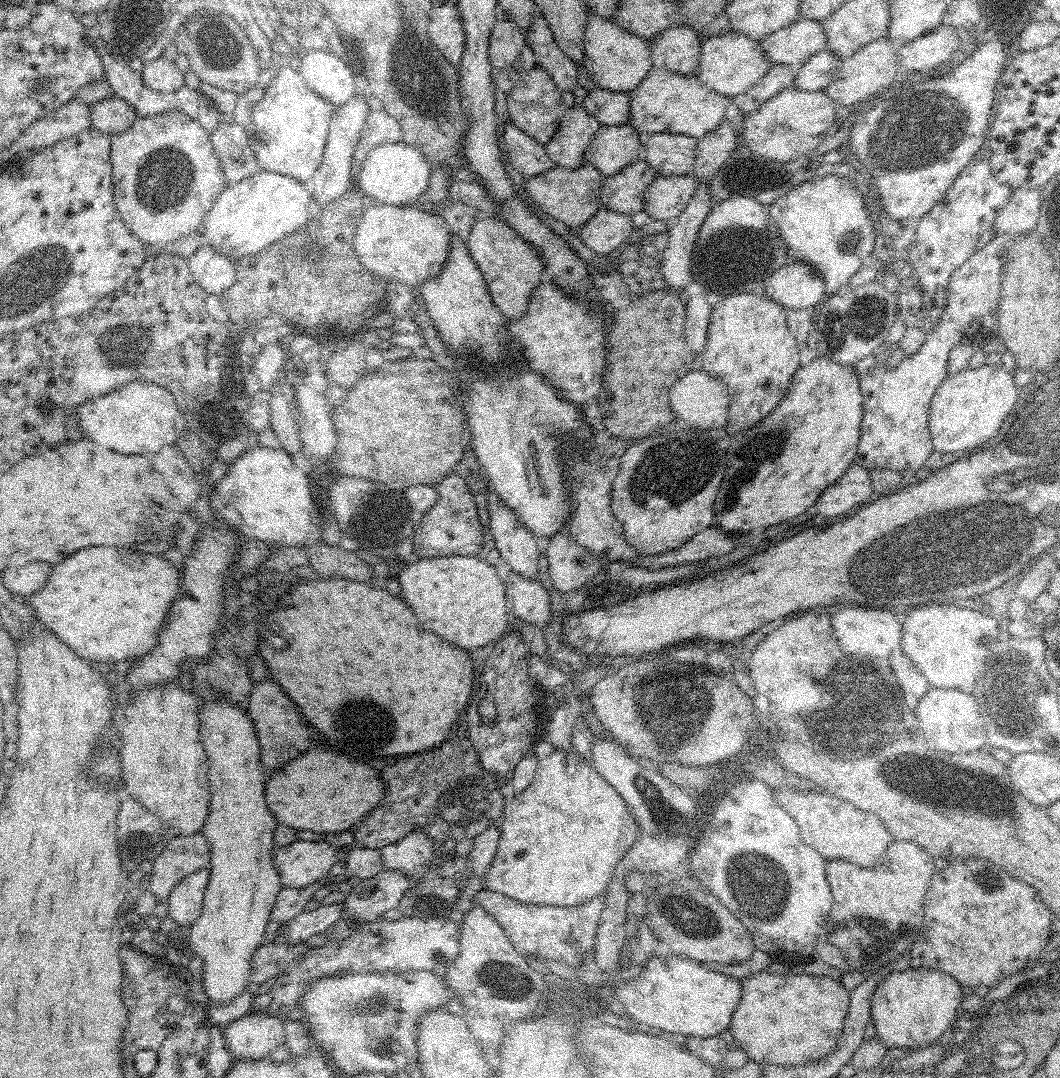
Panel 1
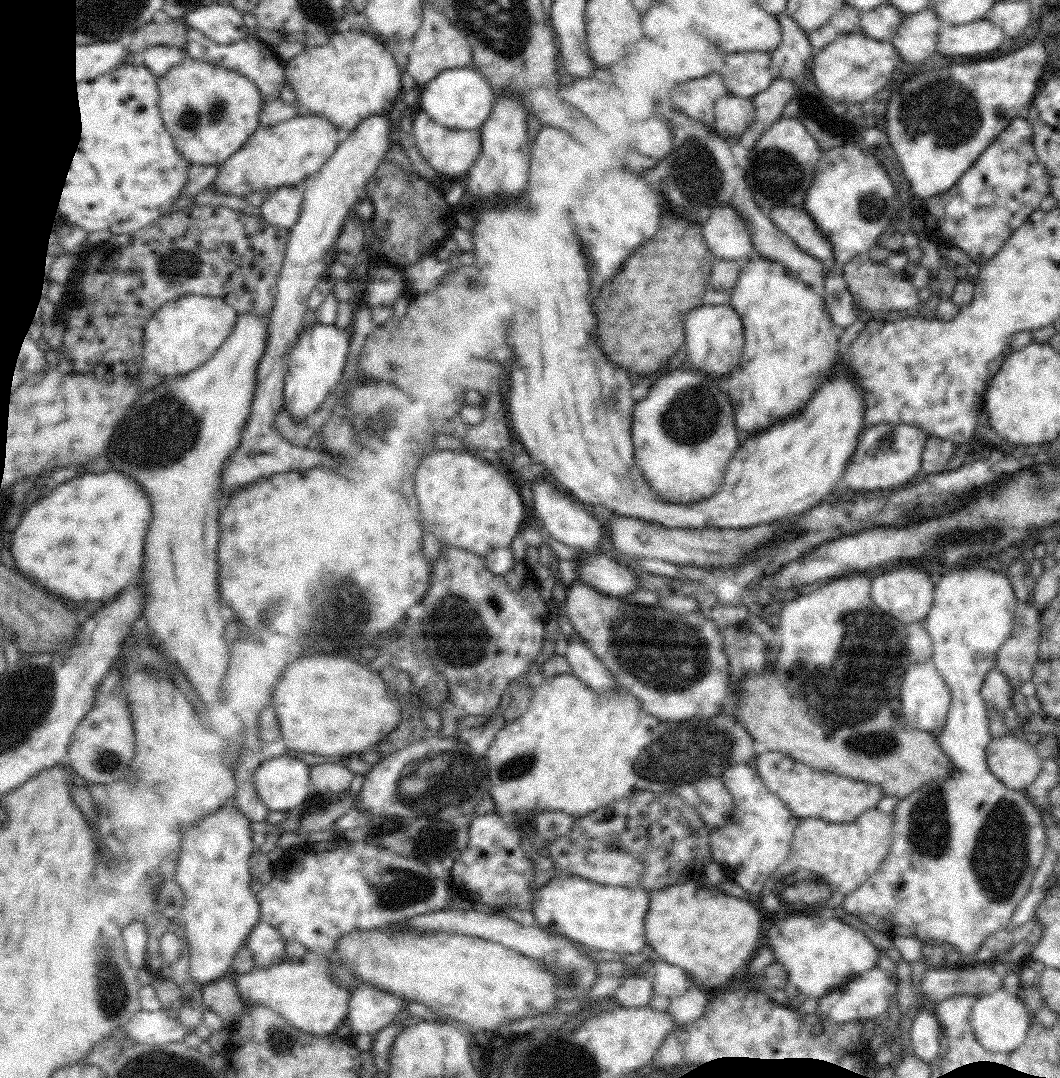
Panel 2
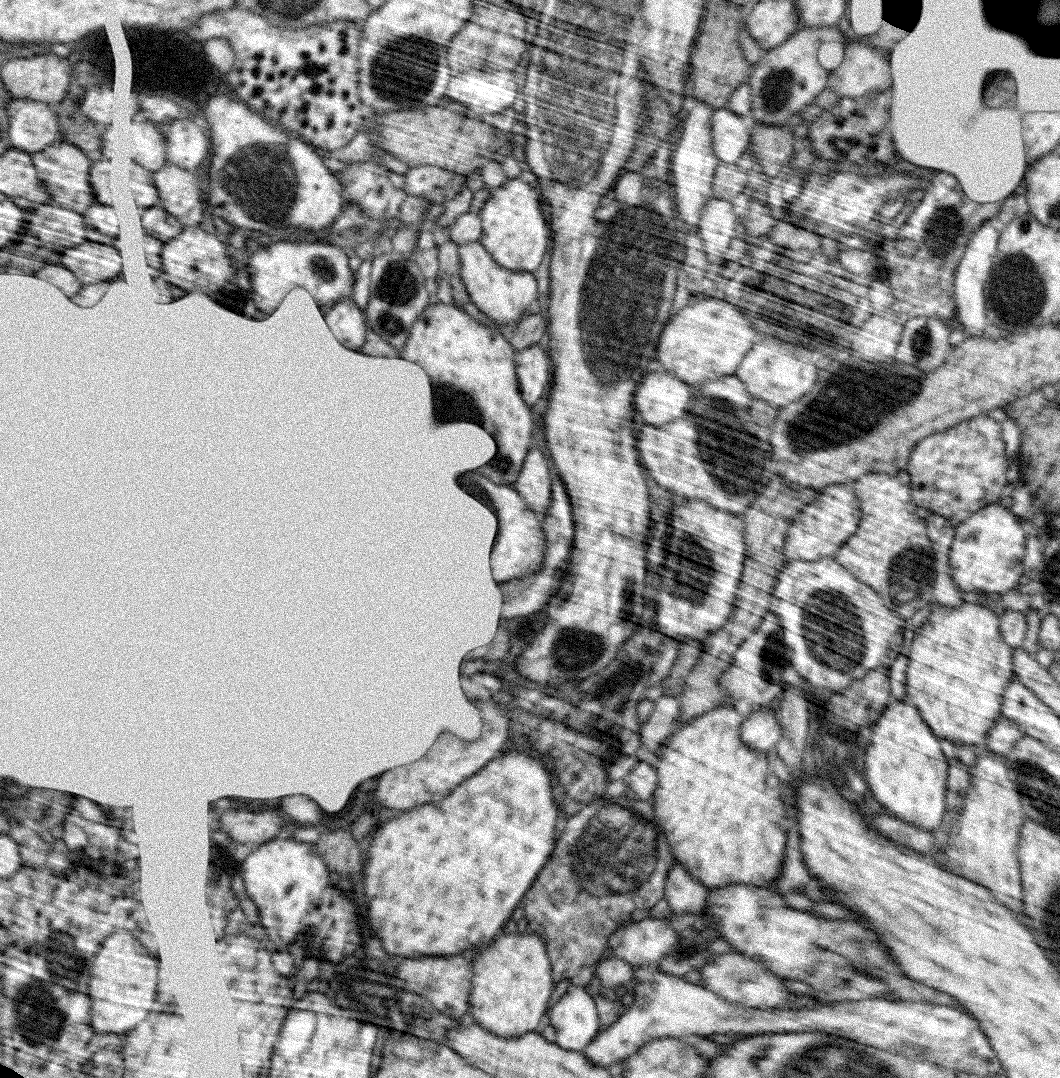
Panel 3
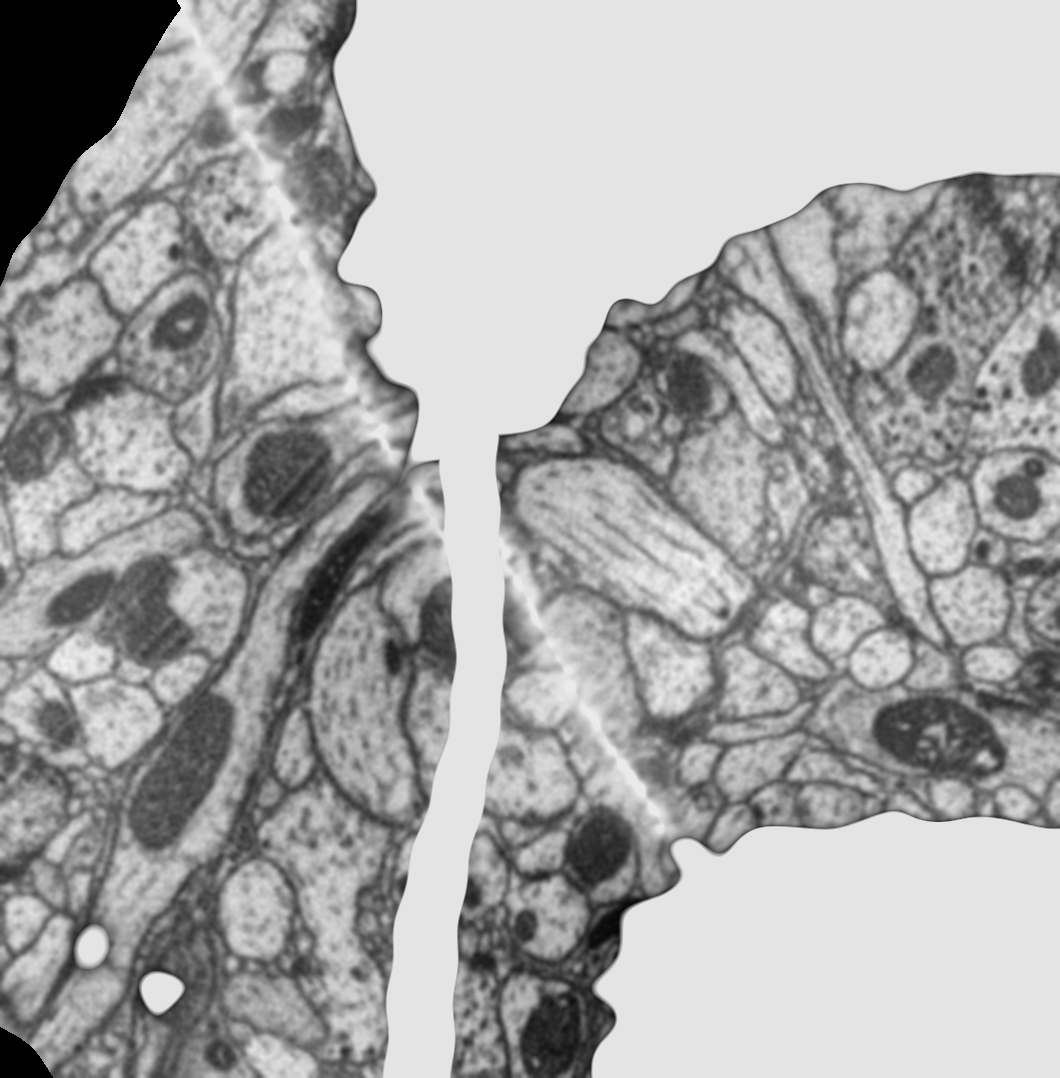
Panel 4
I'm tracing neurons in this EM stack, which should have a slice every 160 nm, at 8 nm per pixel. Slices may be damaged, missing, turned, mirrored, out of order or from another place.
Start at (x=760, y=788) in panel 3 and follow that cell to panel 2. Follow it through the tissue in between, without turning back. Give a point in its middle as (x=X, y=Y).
(x=576, y=749)

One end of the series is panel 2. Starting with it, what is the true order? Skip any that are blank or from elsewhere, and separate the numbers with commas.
2, 4, 1, 3

